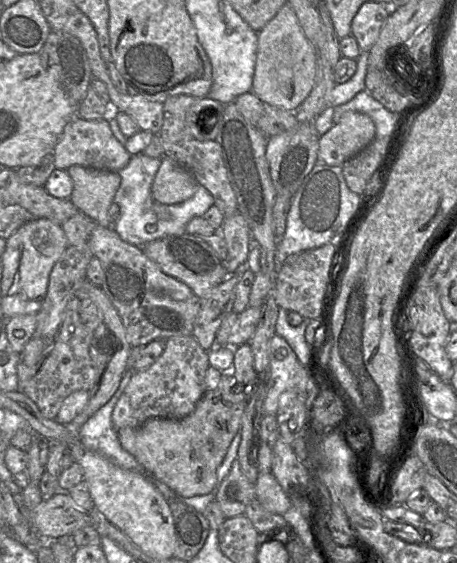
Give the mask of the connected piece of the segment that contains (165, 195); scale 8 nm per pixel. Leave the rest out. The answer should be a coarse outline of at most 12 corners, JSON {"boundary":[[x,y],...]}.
{"boundary":[[164,156],[151,193],[160,204],[190,199],[200,186]]}

